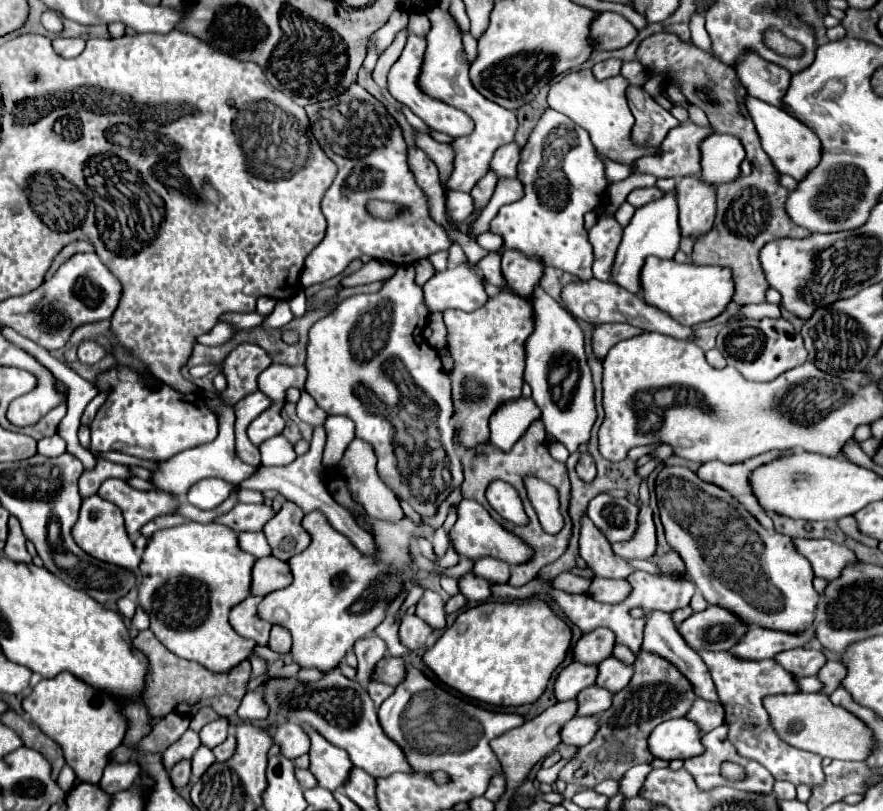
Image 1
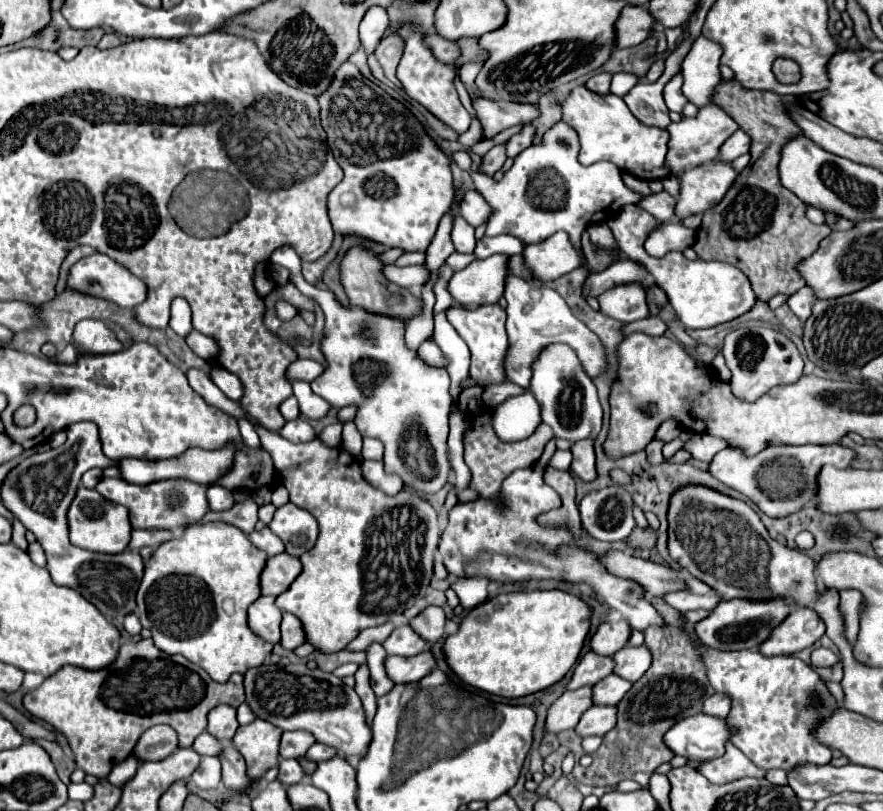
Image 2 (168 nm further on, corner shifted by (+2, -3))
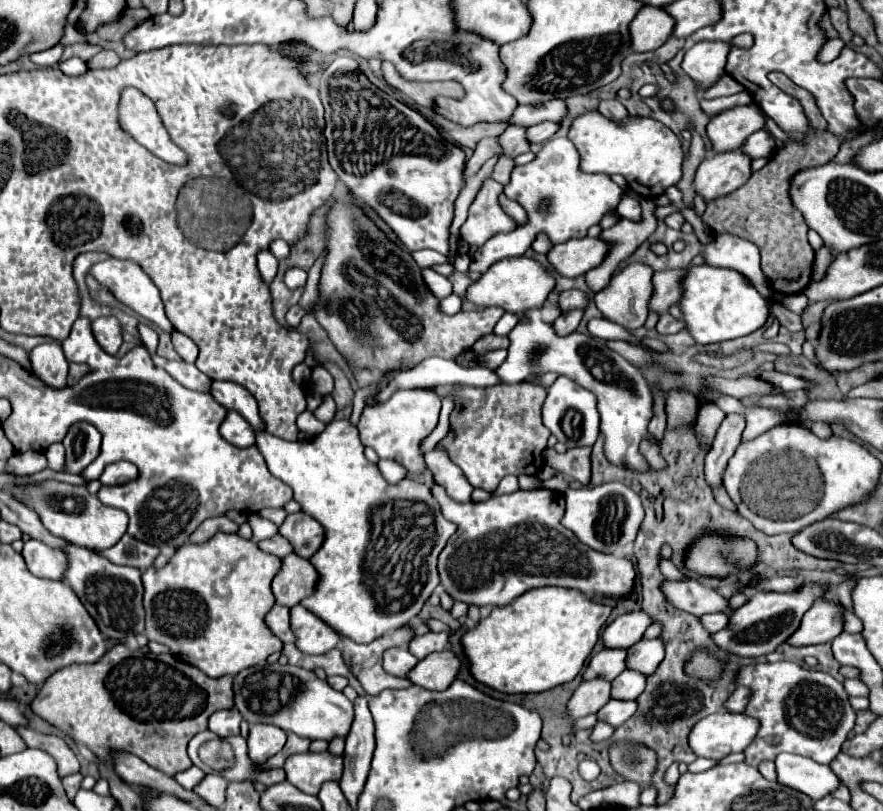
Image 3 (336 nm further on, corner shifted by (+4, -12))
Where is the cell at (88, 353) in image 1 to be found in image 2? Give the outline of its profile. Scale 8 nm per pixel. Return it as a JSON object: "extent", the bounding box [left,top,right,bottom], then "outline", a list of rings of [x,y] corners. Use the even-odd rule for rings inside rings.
{"extent":[73,319,123,353],"outline":[[[83,319],[73,333],[73,345],[77,351],[89,353],[117,353],[123,349],[115,333],[99,319]]]}

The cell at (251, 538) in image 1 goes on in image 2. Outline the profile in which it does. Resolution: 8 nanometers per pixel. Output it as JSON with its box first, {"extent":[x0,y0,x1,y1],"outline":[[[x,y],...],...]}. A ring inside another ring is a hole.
{"extent":[249,527,285,557],"outline":[[[265,527],[265,529],[261,529],[261,531],[253,531],[253,533],[249,535],[249,539],[253,541],[255,547],[263,549],[269,557],[273,557],[273,555],[285,551],[283,541],[281,541],[269,527]]]}

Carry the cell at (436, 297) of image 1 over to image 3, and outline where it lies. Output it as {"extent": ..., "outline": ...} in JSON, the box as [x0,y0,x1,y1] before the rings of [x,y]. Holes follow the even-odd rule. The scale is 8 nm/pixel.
{"extent":[465,256,555,314],"outline":[[[517,256],[517,258],[505,258],[505,260],[495,262],[485,274],[481,274],[479,280],[475,280],[467,288],[465,298],[481,308],[499,306],[505,312],[519,314],[529,306],[543,306],[549,292],[553,290],[553,284],[555,284],[555,278],[539,262],[529,260],[525,256]]]}

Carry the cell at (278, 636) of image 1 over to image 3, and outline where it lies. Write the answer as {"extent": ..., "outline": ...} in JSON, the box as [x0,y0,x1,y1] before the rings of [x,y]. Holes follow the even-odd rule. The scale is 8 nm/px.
{"extent":[291,606,337,654],"outline":[[[301,606],[291,608],[291,630],[295,634],[297,650],[305,654],[325,654],[337,644],[337,636],[317,620],[311,612],[305,612]]]}

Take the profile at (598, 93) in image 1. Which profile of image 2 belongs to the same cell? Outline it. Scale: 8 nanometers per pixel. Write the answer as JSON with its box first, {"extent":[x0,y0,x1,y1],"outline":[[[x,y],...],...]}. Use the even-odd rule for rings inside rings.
{"extent":[563,85,669,181],"outline":[[[583,85],[575,87],[563,103],[563,121],[571,125],[579,135],[579,163],[593,165],[597,161],[611,161],[621,171],[643,181],[665,179],[669,175],[669,167],[665,165],[669,141],[667,129],[639,123],[639,119],[635,119],[635,115],[629,111],[621,97],[613,93],[595,95]]]}

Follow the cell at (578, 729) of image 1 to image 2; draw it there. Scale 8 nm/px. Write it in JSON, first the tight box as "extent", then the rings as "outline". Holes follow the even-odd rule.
{"extent":[577,705,617,735],"outline":[[[593,705],[589,711],[583,713],[581,721],[577,723],[577,733],[587,735],[605,735],[617,723],[617,707],[607,705]]]}

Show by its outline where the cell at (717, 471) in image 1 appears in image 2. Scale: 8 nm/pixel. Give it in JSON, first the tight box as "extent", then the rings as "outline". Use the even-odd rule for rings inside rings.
{"extent":[709,443,857,519],"outline":[[[841,443],[831,445],[771,445],[759,451],[759,455],[743,455],[739,447],[727,447],[719,451],[711,465],[709,473],[725,483],[727,487],[743,493],[749,497],[767,517],[783,519],[791,513],[801,511],[805,505],[815,501],[815,489],[817,489],[817,477],[823,465],[833,465],[839,469],[845,469],[851,465],[851,461],[857,457],[857,453],[849,447],[843,447]]]}

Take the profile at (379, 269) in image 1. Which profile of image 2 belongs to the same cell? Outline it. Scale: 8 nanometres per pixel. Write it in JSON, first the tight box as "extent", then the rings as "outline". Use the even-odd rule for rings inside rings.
{"extent":[385,265,431,289],"outline":[[[389,265],[385,267],[385,275],[389,281],[393,283],[399,283],[401,287],[409,287],[409,289],[421,289],[431,273],[425,271],[427,267],[421,267],[421,265],[413,265],[413,267],[397,267],[397,265]]]}

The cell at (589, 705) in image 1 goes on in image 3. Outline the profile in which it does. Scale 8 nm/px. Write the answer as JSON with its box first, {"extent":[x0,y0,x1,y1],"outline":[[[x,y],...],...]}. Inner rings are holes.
{"extent":[611,670,645,700],"outline":[[[623,670],[611,682],[611,698],[613,700],[635,700],[645,688],[645,676],[633,670]]]}

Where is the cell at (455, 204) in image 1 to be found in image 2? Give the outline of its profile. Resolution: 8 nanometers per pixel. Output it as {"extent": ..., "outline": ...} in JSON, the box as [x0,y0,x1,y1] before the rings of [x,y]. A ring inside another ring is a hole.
{"extent":[461,189,491,227],"outline":[[[475,189],[467,191],[463,195],[461,201],[461,217],[471,225],[471,227],[479,227],[483,223],[487,223],[487,219],[491,217],[491,205],[483,199],[483,195]]]}

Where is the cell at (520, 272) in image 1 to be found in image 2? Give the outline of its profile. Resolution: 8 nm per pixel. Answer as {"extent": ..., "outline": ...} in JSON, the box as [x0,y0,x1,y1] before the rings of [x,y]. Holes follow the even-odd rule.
{"extent":[523,231,587,283],"outline":[[[563,231],[555,233],[543,243],[527,245],[523,257],[527,267],[533,269],[535,277],[543,283],[559,279],[583,267],[583,263],[587,261],[585,255],[569,241],[569,237]]]}

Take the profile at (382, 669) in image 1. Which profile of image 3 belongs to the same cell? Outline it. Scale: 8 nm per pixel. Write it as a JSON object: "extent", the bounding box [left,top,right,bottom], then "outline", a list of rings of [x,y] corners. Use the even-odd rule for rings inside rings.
{"extent":[407,650,461,690],"outline":[[[449,650],[433,652],[407,674],[407,680],[427,690],[445,690],[451,684],[451,680],[457,676],[459,666],[461,660],[453,652]]]}

